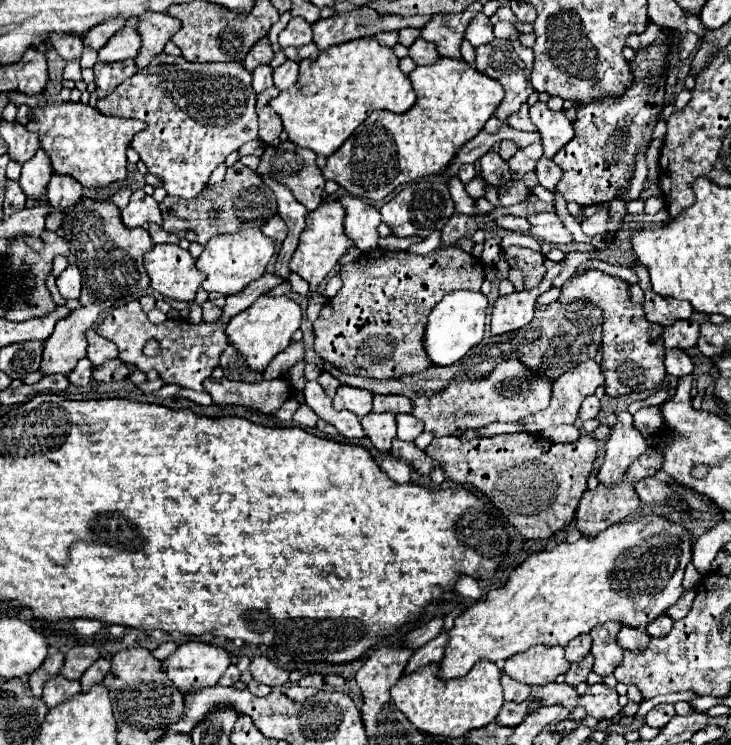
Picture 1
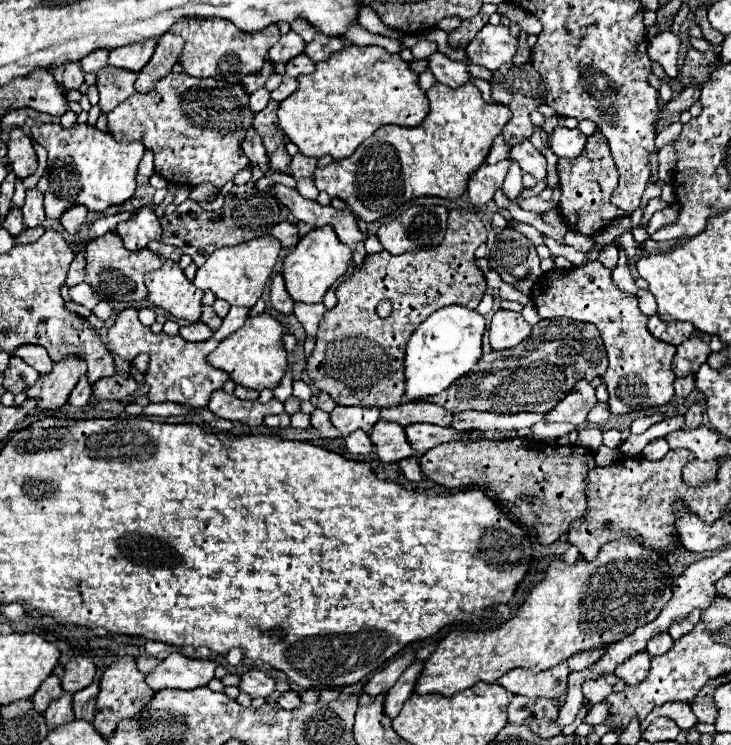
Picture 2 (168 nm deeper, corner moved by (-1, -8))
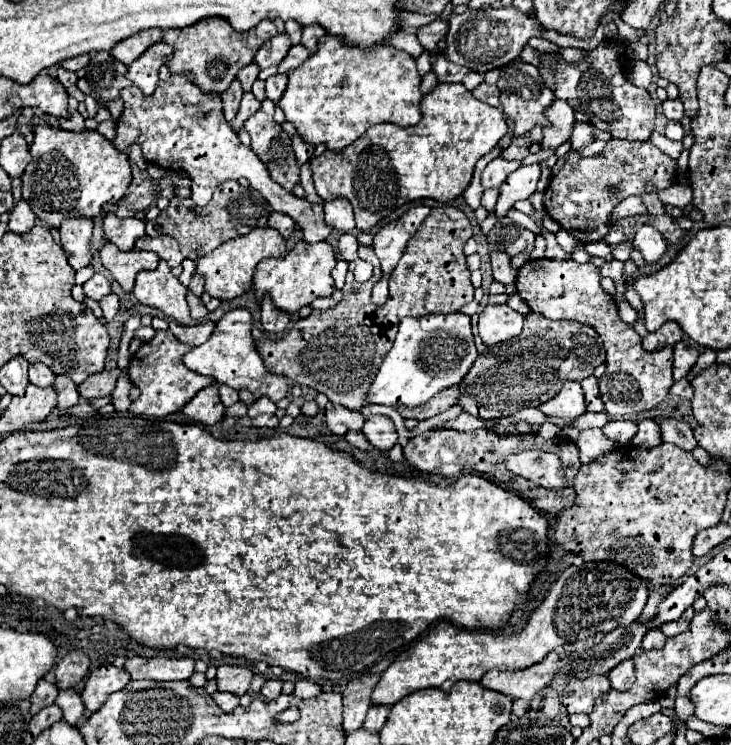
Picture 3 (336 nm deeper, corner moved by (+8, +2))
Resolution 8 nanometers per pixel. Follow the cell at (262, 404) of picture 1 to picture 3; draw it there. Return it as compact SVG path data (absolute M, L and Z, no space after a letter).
M206 386L200 390L184 408L182 414L188 420L200 422L204 426L212 426L224 418L224 404L216 402L216 386Z

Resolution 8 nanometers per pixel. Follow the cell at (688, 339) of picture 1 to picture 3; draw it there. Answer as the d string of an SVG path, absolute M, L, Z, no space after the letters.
M678 342L674 346L674 380L684 378L690 372L690 368L696 364L696 358L698 358L696 348L692 348L686 342Z

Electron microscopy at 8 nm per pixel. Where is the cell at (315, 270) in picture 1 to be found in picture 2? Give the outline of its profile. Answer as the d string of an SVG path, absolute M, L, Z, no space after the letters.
M331 226L311 230L307 236L299 240L295 250L283 262L281 272L289 296L295 302L305 302L305 304L323 302L323 294L337 282L337 278L341 278L347 272L351 264L351 254L353 250L347 248L345 244L339 244L339 238L335 236L335 230Z

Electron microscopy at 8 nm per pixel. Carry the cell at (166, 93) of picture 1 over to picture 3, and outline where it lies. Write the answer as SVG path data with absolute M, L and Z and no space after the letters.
M174 74L166 82L160 82L152 96L144 96L138 86L122 90L120 96L124 98L124 112L116 122L114 146L124 152L136 142L150 164L158 164L168 170L186 170L192 182L192 200L198 206L206 206L210 202L214 188L220 182L246 178L276 212L288 214L302 228L306 242L322 242L332 232L332 228L324 224L322 206L296 198L270 180L266 166L256 158L252 148L240 142L238 134L226 122L220 96L204 94L182 74Z

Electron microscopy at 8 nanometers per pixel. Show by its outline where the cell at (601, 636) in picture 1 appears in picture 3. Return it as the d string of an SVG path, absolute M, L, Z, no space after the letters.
M590 676L586 680L572 678L568 686L562 692L562 704L570 714L574 712L584 712L590 714L594 708L596 698L606 694L610 690L610 682L606 676Z

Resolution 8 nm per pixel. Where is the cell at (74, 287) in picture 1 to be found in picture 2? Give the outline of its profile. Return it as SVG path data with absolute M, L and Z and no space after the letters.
M81 282L81 284L77 284L77 286L71 286L71 288L69 288L69 296L71 296L73 302L77 302L77 304L89 308L89 310L93 310L93 308L101 302L101 300L97 298L97 294L95 294L85 282Z

